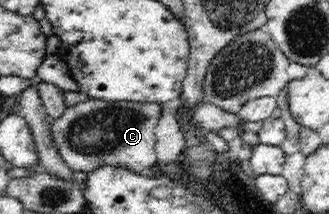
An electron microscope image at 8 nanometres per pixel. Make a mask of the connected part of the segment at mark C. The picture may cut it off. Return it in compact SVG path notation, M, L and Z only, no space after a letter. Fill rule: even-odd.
M86 99L75 106L67 107L65 113L57 120L51 120L50 128L53 143L57 145L61 158L73 171L93 172L101 166L120 166L132 170L135 174L141 174L145 168L151 168L158 163L156 151L153 146L156 143L155 126L163 116L162 106L159 104L143 104L143 102L105 102L103 100Z

